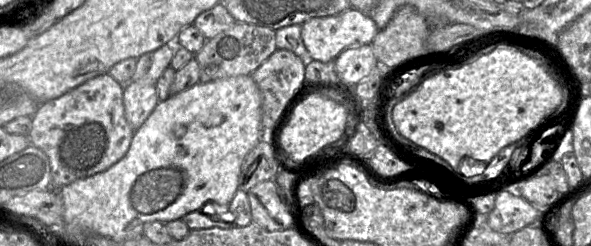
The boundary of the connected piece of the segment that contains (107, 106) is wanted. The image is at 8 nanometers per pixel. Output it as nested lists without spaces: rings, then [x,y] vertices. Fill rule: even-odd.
[[[109,73],[89,79],[59,98],[39,104],[32,116],[29,134],[31,145],[42,150],[49,158],[53,189],[62,188],[78,179],[92,176],[108,169],[127,153],[134,132],[126,120],[123,103],[124,84],[116,81]]]

